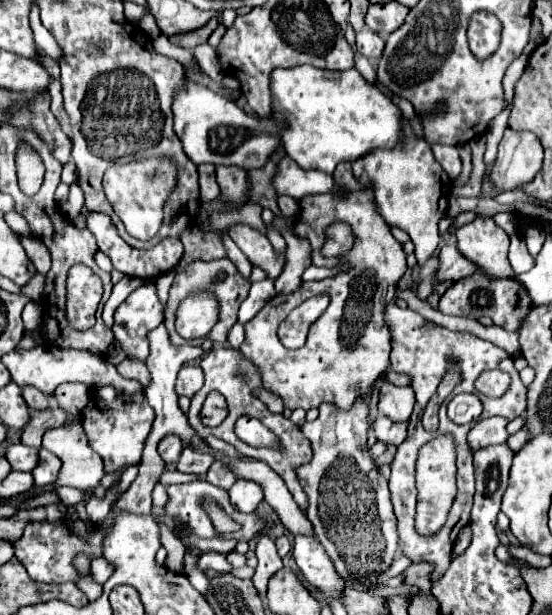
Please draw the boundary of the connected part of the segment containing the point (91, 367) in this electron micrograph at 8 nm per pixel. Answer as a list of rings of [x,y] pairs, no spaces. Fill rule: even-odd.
[[[39,345],[35,349],[29,351],[11,351],[5,357],[1,357],[3,365],[9,369],[13,381],[21,387],[25,385],[33,385],[37,389],[41,389],[43,393],[51,393],[55,391],[61,383],[69,383],[69,381],[79,381],[79,383],[87,383],[93,389],[111,385],[115,387],[117,393],[139,393],[143,391],[143,385],[135,379],[125,379],[117,373],[115,365],[111,365],[109,361],[105,361],[103,357],[93,357],[91,353],[85,351],[61,351],[61,349],[45,349],[45,345]]]

